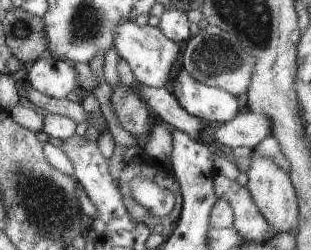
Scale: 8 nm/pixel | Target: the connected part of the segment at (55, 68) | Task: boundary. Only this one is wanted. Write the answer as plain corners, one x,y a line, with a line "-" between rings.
44,54
33,62
27,84
53,99
67,99
72,91
80,91
73,63

